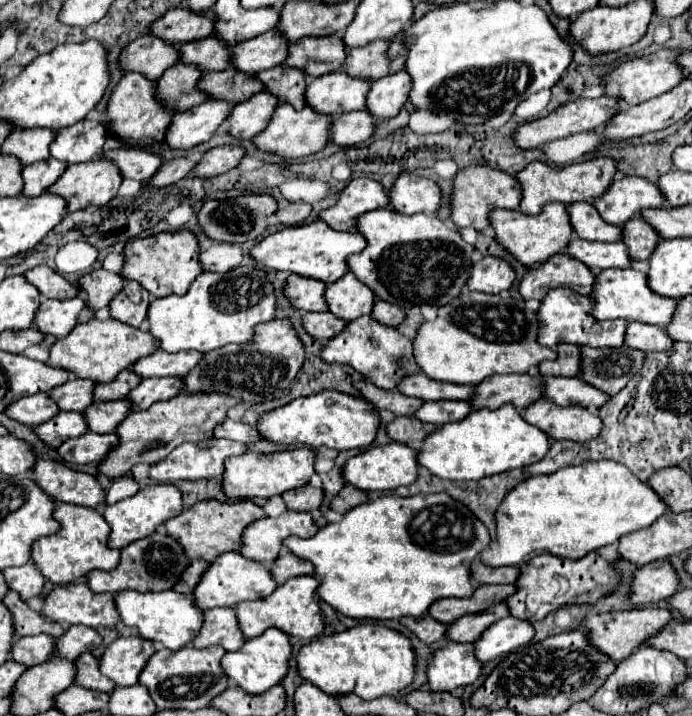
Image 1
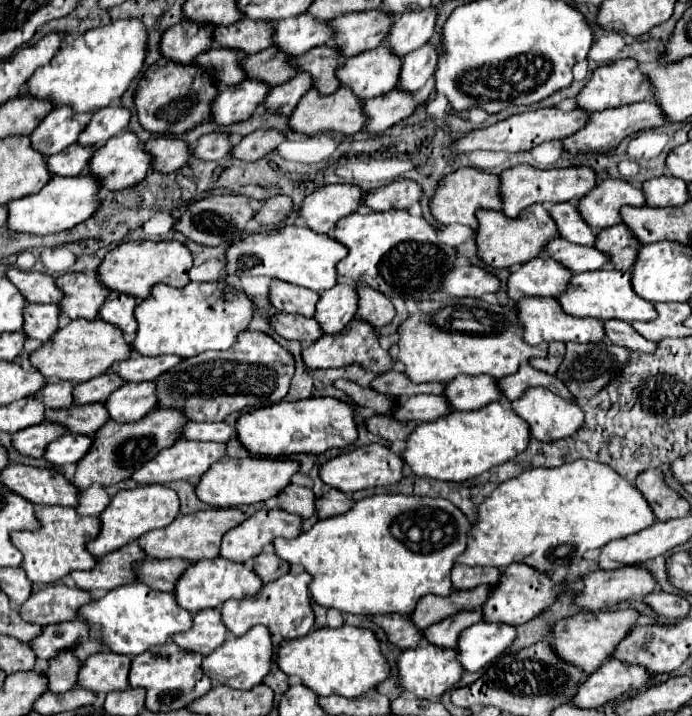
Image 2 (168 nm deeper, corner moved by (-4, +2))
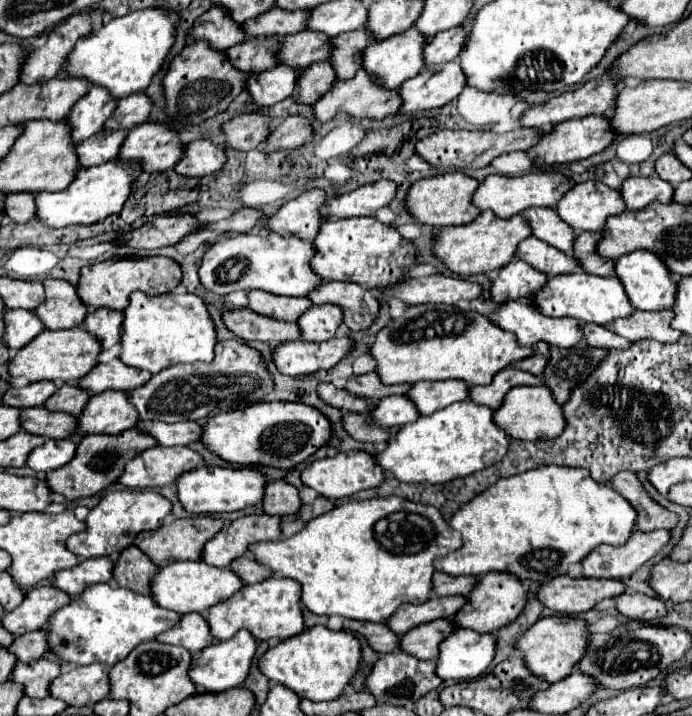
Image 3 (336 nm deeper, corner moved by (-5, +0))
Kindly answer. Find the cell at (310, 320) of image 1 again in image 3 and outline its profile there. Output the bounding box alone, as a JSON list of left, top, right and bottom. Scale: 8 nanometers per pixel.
[222,309,300,343]

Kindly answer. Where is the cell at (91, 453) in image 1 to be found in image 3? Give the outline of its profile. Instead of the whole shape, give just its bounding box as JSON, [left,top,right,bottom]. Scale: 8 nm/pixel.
[28,439,76,471]

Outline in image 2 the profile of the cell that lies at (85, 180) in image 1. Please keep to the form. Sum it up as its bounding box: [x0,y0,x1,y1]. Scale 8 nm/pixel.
[91,131,153,191]

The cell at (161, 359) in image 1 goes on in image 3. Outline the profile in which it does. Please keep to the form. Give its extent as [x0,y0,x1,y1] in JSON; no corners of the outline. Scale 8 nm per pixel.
[80,359,152,393]

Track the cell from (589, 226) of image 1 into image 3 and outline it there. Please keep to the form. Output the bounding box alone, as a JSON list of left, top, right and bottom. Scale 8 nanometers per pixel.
[524,207,574,251]

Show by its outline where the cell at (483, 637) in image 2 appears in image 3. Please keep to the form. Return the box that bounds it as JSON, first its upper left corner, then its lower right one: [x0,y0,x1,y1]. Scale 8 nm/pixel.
[438,629,496,681]

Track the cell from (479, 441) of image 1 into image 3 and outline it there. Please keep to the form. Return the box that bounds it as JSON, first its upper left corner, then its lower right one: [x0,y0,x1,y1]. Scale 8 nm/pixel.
[376,401,510,485]

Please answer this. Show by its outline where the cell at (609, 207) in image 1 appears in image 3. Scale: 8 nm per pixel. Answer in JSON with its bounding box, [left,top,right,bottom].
[556,181,626,231]

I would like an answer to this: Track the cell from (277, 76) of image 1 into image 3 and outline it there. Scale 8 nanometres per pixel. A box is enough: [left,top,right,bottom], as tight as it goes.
[330,29,370,79]

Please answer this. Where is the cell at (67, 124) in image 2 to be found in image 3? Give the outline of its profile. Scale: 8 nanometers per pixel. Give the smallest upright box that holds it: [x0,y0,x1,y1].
[66,87,116,145]

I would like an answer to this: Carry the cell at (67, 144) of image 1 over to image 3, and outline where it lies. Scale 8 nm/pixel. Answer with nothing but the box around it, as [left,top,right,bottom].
[104,93,150,131]

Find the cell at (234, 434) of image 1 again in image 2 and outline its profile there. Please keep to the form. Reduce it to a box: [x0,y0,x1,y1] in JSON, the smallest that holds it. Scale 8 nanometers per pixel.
[181,423,235,443]

